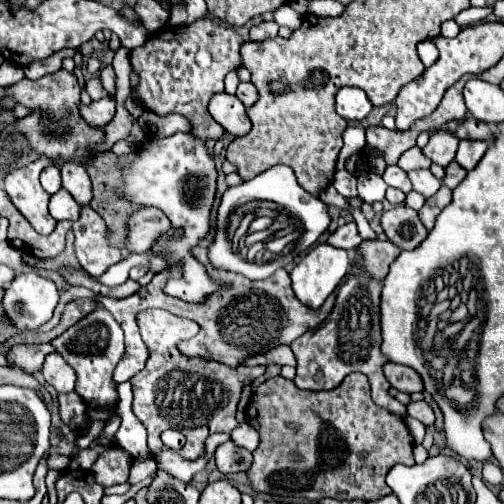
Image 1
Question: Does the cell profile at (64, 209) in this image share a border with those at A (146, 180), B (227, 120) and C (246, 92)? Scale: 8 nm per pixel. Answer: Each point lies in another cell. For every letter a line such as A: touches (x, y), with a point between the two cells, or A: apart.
A: apart
B: apart
C: apart

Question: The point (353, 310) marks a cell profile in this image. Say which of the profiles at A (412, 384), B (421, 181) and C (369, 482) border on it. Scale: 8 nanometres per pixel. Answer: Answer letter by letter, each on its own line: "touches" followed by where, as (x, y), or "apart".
A: touches (385, 374)
B: apart
C: touches (342, 381)

